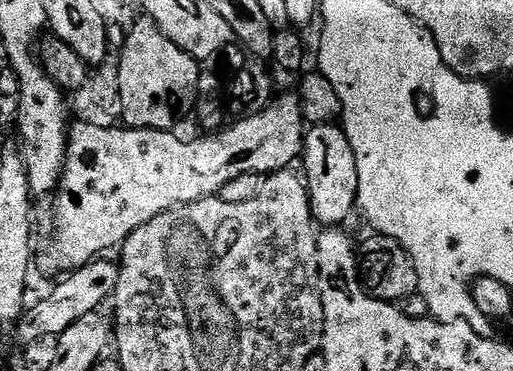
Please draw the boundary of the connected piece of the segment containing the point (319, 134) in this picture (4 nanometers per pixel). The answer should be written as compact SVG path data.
M317 124L303 138L303 162L305 158L305 186L309 189L309 206L325 228L333 228L355 210L357 173L353 153L347 144L347 136L340 125Z

